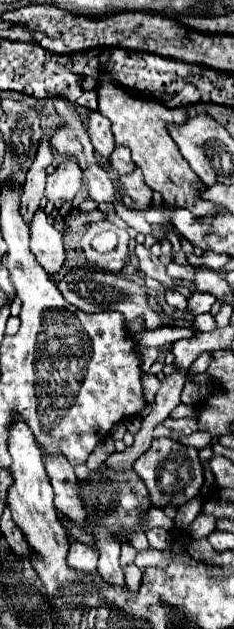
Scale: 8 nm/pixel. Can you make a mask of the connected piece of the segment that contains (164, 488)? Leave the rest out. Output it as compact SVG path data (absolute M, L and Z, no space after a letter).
M166 437L152 441L152 447L134 463L134 471L148 487L150 499L156 507L182 507L188 499L200 493L204 479L202 461L198 459L198 449L186 447Z

